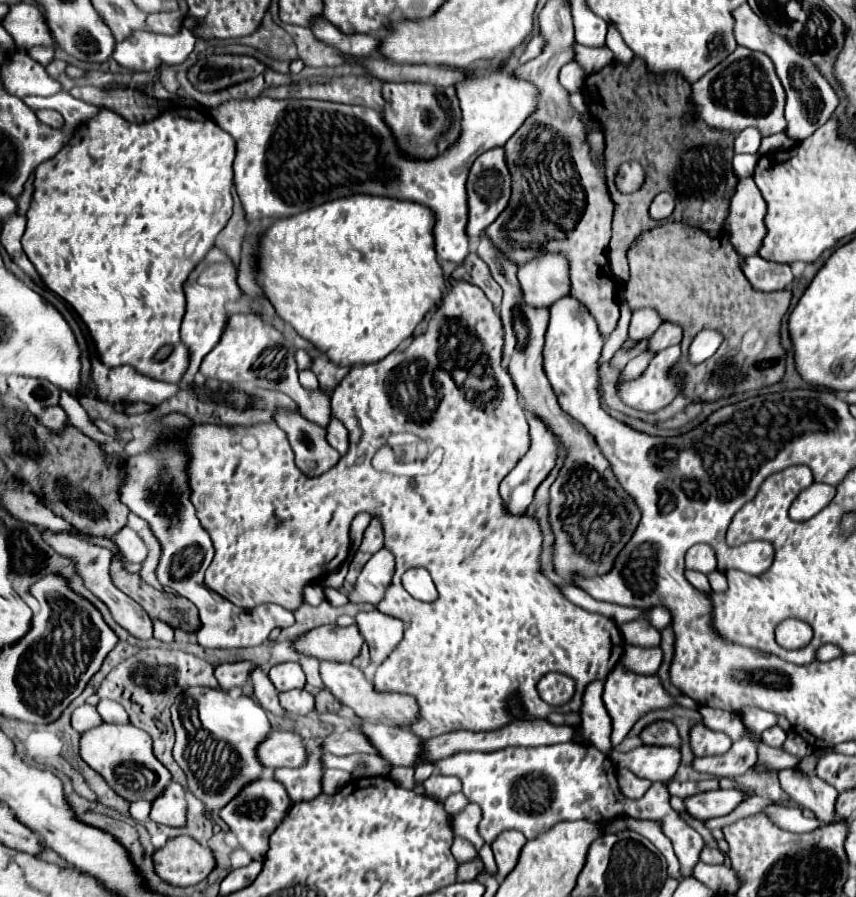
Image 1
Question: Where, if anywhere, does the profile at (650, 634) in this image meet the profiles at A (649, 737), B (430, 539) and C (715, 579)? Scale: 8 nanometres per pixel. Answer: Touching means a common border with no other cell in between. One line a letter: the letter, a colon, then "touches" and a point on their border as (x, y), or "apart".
A: apart
B: touches (621, 635)
C: apart

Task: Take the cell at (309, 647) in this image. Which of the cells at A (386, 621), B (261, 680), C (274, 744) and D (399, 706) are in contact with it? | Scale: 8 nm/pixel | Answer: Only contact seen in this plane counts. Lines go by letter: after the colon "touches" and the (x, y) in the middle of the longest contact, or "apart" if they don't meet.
A: touches (359, 631)
B: apart
C: apart
D: touches (336, 661)

